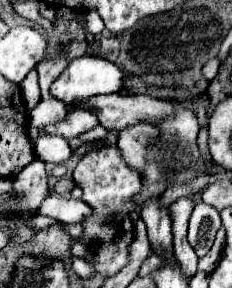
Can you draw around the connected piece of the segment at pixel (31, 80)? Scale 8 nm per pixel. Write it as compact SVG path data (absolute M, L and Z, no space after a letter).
M31 70L31 72L25 76L25 80L19 84L19 88L21 88L21 94L23 94L23 98L25 98L27 108L33 110L33 108L39 104L39 98L41 98L41 94L39 94L39 84L37 84L37 70Z

